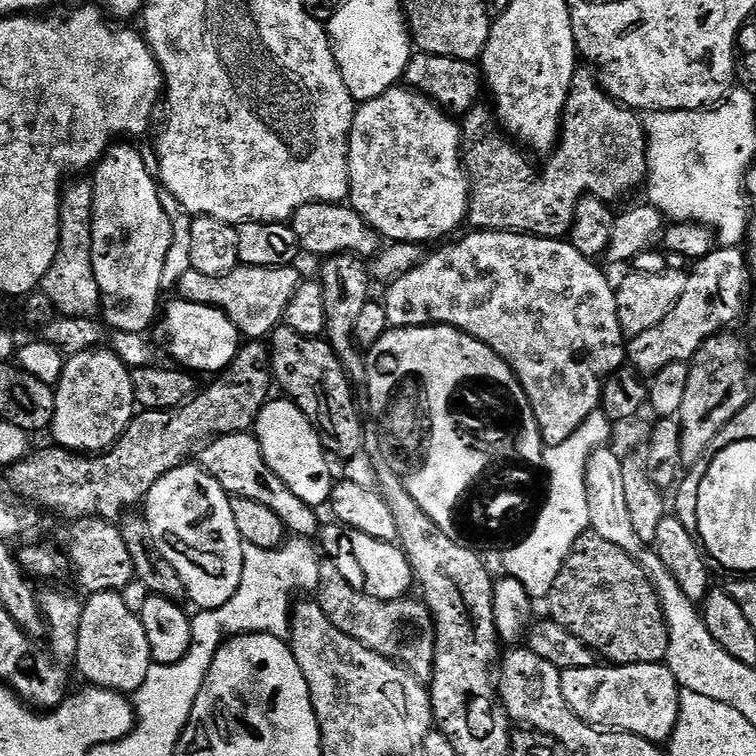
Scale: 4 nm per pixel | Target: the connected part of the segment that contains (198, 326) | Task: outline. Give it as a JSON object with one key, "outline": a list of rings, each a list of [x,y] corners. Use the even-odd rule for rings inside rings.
{"outline":[[[179,298],[173,300],[168,309],[163,309],[158,320],[161,340],[159,343],[162,348],[164,343],[165,350],[177,360],[173,361],[181,369],[191,370],[196,374],[223,372],[242,347],[242,337],[234,322],[230,322],[230,318],[226,318],[226,314],[222,314],[222,310],[217,308],[186,302]]]}

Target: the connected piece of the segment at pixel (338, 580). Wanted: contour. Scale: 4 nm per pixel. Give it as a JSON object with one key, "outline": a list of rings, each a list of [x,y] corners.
{"outline":[[[332,558],[321,559],[318,586],[314,589],[314,596],[322,606],[326,618],[330,618],[330,622],[334,622],[334,626],[338,626],[342,634],[350,634],[350,638],[362,642],[362,646],[382,654],[401,668],[407,668],[417,680],[431,681],[436,627],[423,599],[411,600],[411,595],[405,594],[397,600],[379,600],[357,585],[356,588],[340,573],[339,566]]]}

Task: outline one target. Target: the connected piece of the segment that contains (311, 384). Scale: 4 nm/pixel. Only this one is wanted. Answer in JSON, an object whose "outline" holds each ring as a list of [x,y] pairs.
{"outline":[[[281,326],[270,337],[270,351],[272,353],[272,371],[274,373],[275,383],[279,387],[281,384],[289,392],[285,393],[293,401],[326,399],[328,396],[328,379],[332,376],[332,404],[305,403],[303,410],[308,416],[308,419],[311,420],[312,425],[316,427],[316,431],[321,434],[326,434],[323,437],[324,447],[330,450],[333,457],[359,457],[364,446],[363,435],[340,436],[344,432],[343,424],[348,424],[352,420],[351,414],[348,413],[352,408],[351,402],[348,401],[348,395],[354,389],[354,384],[349,379],[347,373],[344,372],[340,363],[334,363],[334,355],[328,341],[324,338],[303,336],[295,332],[293,328]]]}

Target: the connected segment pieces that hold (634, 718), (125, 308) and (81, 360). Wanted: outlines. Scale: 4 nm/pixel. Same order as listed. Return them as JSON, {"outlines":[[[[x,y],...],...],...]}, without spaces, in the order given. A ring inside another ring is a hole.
{"outlines":[[[[667,663],[656,664],[622,664],[619,666],[597,666],[595,668],[579,668],[578,670],[563,670],[562,698],[587,724],[594,724],[601,730],[617,732],[633,732],[653,742],[667,742],[672,739],[672,731],[678,722],[680,713],[680,697],[682,689],[677,684],[674,674]]],[[[116,142],[112,145],[109,145],[108,150],[105,154],[103,154],[99,163],[95,165],[95,168],[92,172],[92,175],[94,174],[94,178],[92,177],[91,181],[91,186],[93,188],[92,261],[96,282],[98,282],[99,286],[101,301],[100,314],[103,323],[113,331],[145,333],[148,330],[147,327],[151,323],[153,325],[158,316],[158,311],[160,308],[160,305],[158,306],[158,298],[160,296],[160,290],[162,291],[163,287],[163,270],[167,260],[168,250],[170,250],[171,242],[173,240],[173,226],[160,202],[160,199],[158,199],[158,188],[160,186],[155,178],[155,175],[153,173],[151,175],[148,172],[148,166],[143,156],[140,154],[138,149],[134,148],[130,144],[133,143]]],[[[110,348],[88,349],[69,357],[64,364],[59,382],[55,385],[55,416],[50,434],[59,447],[79,454],[99,454],[117,443],[136,415],[131,369],[128,369],[116,352]]]]}

